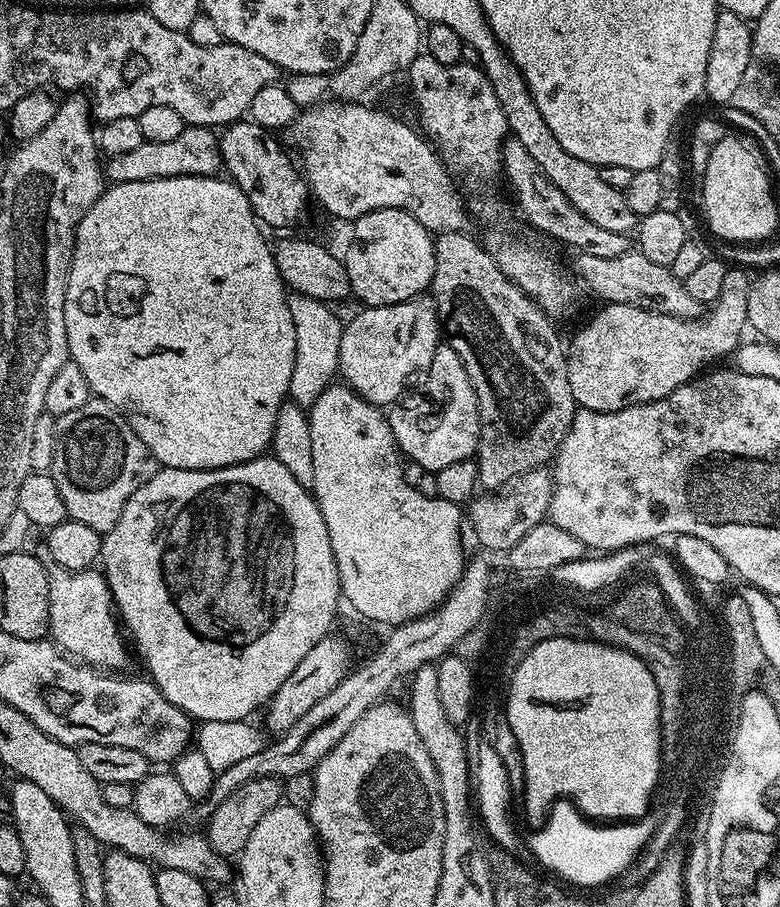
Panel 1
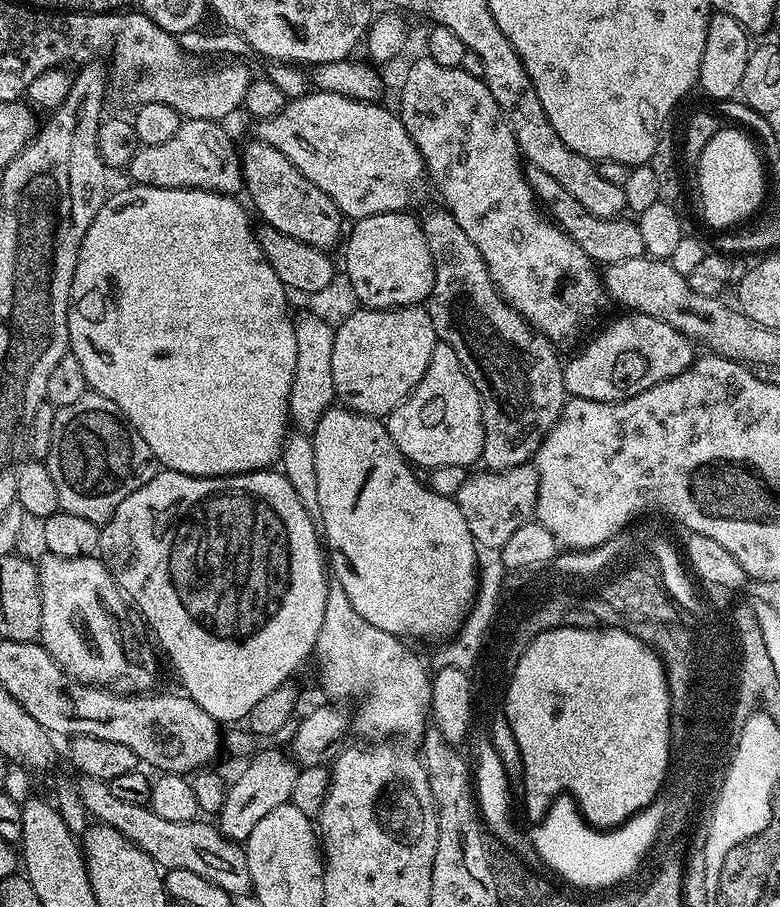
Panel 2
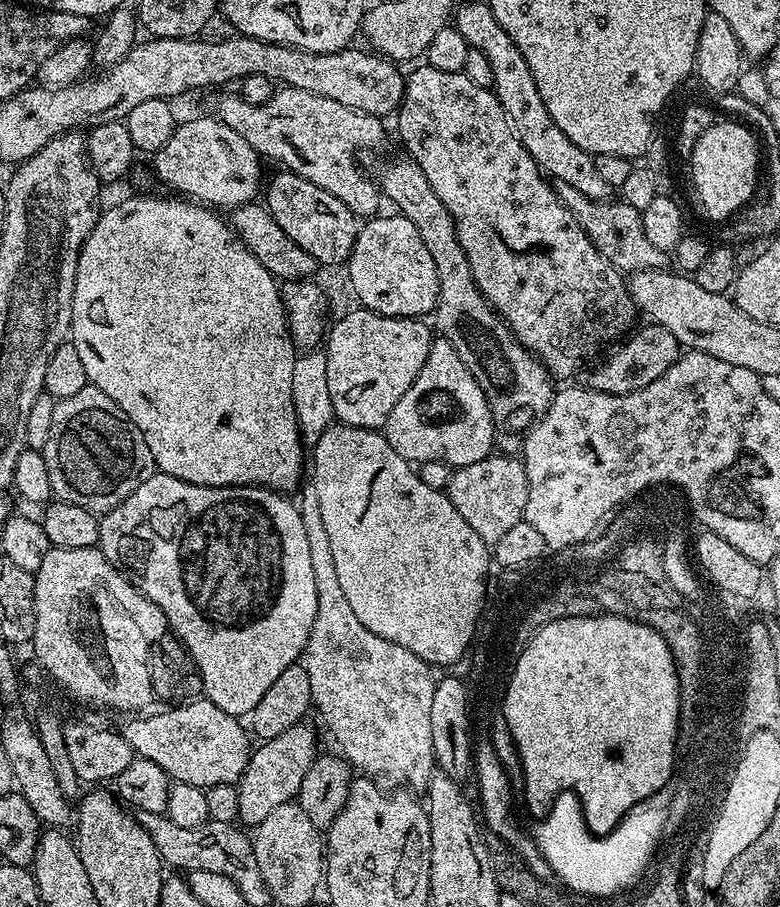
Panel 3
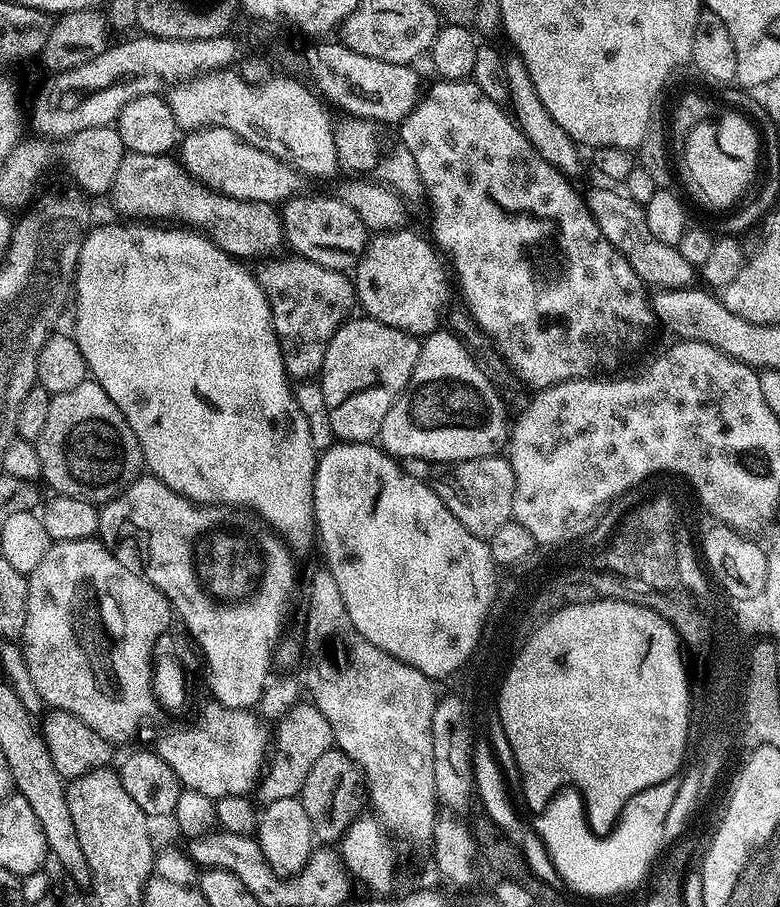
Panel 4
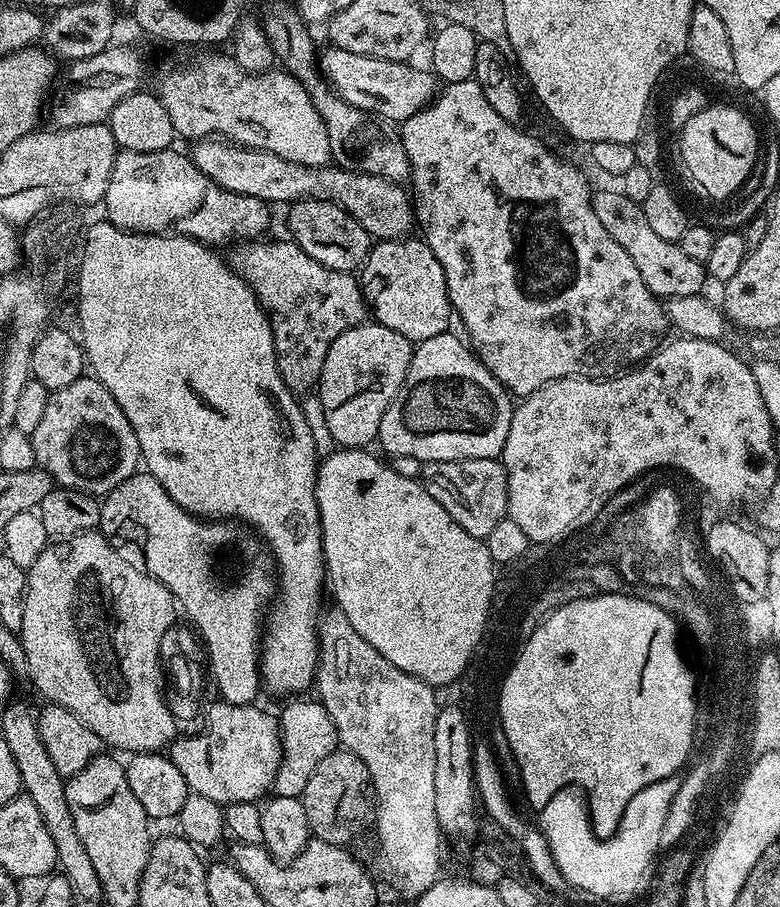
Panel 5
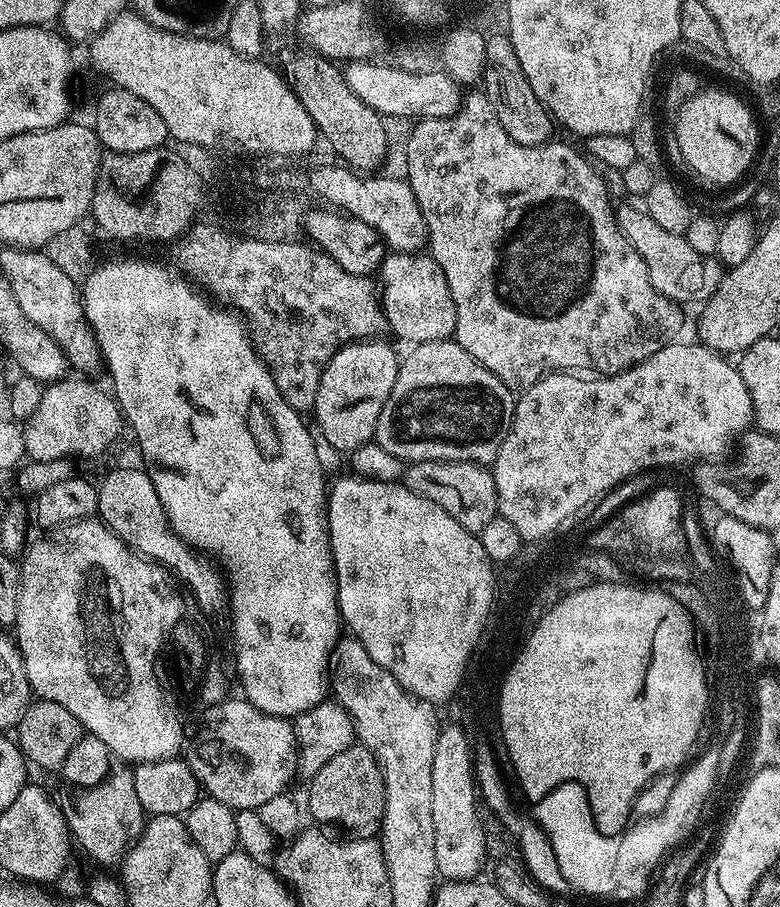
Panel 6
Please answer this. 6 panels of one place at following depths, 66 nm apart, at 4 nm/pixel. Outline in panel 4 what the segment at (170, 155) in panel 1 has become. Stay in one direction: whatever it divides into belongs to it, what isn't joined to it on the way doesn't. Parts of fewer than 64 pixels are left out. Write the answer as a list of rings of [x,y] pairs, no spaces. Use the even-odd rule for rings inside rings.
[[[197,128],[189,131],[179,141],[179,152],[178,160],[185,171],[198,183],[205,184],[223,196],[276,206],[301,191],[302,177],[299,172],[295,172],[286,162],[274,158],[274,154],[258,150],[258,146],[238,138],[238,134],[225,128]]]

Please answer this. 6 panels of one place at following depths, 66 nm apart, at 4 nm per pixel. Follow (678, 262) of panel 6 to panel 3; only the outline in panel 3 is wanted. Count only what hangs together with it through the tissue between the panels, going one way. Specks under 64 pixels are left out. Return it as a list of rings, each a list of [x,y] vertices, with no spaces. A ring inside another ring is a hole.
[[[555,181],[556,193],[561,202],[578,218],[578,226],[586,230],[590,242],[601,252],[621,272],[631,274],[642,270],[654,270],[663,268],[666,264],[666,254],[658,250],[658,246],[650,243],[650,238],[646,238],[646,230],[642,230],[641,209],[625,204],[623,199],[612,198],[607,200],[595,200],[586,198],[586,194],[581,194],[579,190],[574,190],[574,186],[566,186],[566,182]]]

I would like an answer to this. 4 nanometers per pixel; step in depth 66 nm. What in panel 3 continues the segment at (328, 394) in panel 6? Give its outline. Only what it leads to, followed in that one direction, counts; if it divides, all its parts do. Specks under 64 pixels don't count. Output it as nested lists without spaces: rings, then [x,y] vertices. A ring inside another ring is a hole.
[[[356,306],[353,312],[331,325],[326,336],[326,383],[330,386],[330,402],[339,423],[383,429],[390,410],[410,390],[430,354],[434,332],[424,323],[415,316],[383,316]]]

